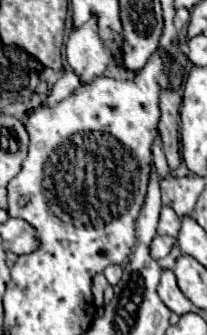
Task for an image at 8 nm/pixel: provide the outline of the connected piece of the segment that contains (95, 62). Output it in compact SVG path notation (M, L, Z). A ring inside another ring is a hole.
M96 19L84 23L80 29L72 29L70 39L66 43L66 59L68 59L70 67L72 67L72 71L80 77L80 83L90 83L90 81L94 81L96 77L100 77L106 71L108 53L106 53L104 45L102 45L102 41L100 41L100 37L96 33Z

